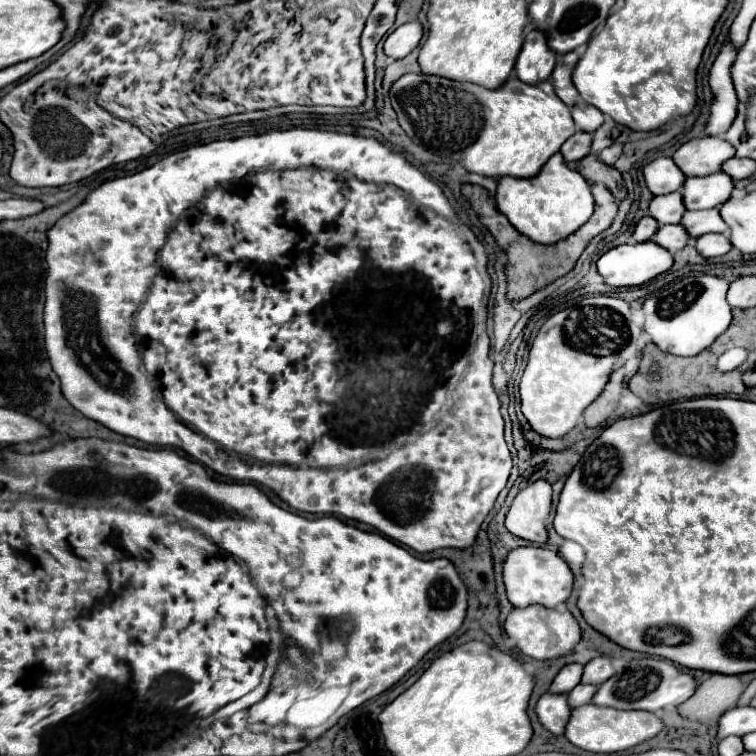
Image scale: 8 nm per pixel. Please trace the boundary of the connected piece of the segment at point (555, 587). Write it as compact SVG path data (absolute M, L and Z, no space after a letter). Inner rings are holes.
M524 546L510 550L504 560L504 586L506 596L512 606L526 608L532 604L540 604L546 608L556 608L558 604L566 602L572 592L572 570L568 564L558 556L558 552L548 548L536 548L536 546Z

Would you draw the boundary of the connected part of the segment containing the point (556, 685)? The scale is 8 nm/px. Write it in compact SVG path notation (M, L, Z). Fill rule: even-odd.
M566 664L550 684L550 692L570 692L572 686L580 684L582 672L584 672L582 664Z

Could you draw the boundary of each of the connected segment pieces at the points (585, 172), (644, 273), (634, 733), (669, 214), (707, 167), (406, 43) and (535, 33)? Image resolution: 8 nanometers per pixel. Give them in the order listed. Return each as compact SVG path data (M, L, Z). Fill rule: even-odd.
M592 154L578 160L578 162L572 162L568 164L572 170L580 172L584 176L584 180L588 184L596 184L596 182L602 182L606 184L606 188L618 198L622 200L626 196L626 188L624 188L624 180L622 180L622 174L614 168L614 166L608 166L608 164L602 164L598 158L594 158Z
M654 242L622 244L600 256L596 262L608 286L642 286L658 274L670 270L672 254Z
M584 704L580 708L572 708L564 736L582 750L596 754L614 754L628 750L644 740L650 740L662 728L664 724L650 712L618 712L616 708L600 708L596 704Z
M680 192L654 196L648 208L648 214L658 220L658 224L678 224L680 216L684 214L684 202Z
M702 136L682 144L672 160L686 176L708 176L720 170L720 164L734 156L732 144L718 136Z
M418 20L414 22L406 22L400 28L396 28L384 42L384 54L392 60L400 60L404 56L408 56L422 38L422 26Z
M530 30L516 60L516 74L526 84L540 84L552 76L556 52L546 44L542 30Z

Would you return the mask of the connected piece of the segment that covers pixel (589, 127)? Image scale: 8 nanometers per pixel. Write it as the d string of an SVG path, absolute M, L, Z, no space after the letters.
M578 102L572 106L572 118L576 122L576 128L582 132L594 132L596 128L600 128L604 116L598 108L586 104L586 102Z

